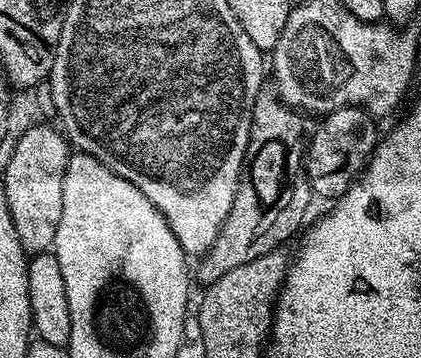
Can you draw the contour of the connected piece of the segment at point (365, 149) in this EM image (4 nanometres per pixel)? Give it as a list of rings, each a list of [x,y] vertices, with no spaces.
[[[358,105],[328,113],[320,121],[323,122],[316,127],[315,134],[310,134],[301,169],[306,174],[308,186],[316,198],[338,199],[363,172],[381,140],[381,132],[379,133],[378,127],[375,126],[376,118]]]

